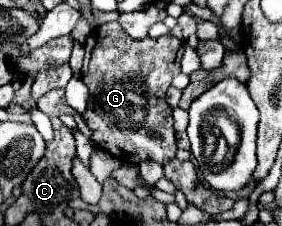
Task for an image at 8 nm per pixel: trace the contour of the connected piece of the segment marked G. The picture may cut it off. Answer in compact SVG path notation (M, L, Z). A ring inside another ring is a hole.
M114 21L92 31L84 49L82 81L90 89L90 99L82 117L92 131L94 143L118 159L126 159L128 155L144 155L142 159L148 155L148 159L156 163L168 163L174 159L178 149L172 129L174 119L164 95L172 77L180 73L184 41L178 41L172 35L136 41L120 27L118 21ZM150 131L158 137L148 135Z

